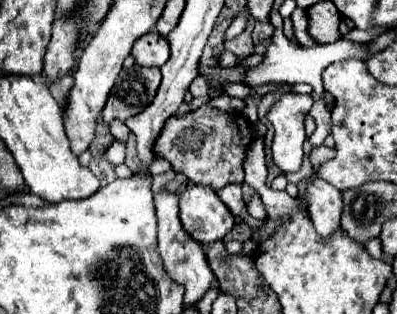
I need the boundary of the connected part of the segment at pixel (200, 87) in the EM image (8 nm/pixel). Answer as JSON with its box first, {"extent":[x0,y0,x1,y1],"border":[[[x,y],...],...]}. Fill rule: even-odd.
{"extent":[189,76,208,97],"border":[[[197,76],[189,86],[189,91],[192,96],[201,97],[208,94],[208,85],[202,76]]]}

